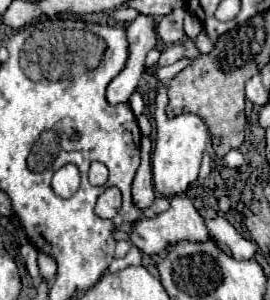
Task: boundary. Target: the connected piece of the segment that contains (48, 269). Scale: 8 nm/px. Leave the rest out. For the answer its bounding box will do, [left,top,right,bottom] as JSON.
[39,254,57,280]

